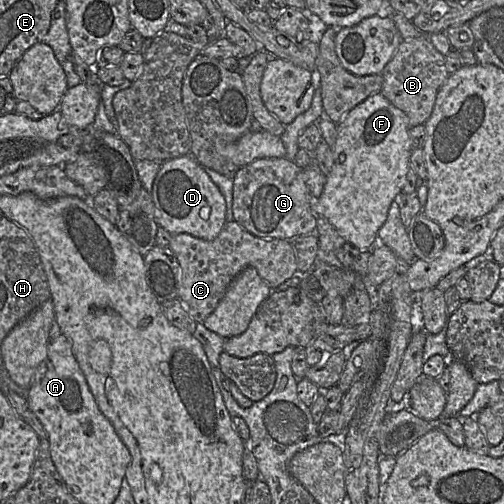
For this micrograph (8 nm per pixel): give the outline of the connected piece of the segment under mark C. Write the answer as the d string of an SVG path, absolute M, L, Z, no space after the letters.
M226 221L218 236L211 241L187 233L171 235L169 248L179 263L178 299L184 304L188 314L196 323L202 323L215 310L232 280L248 266L254 267L272 290L298 273L295 253L289 240L264 239L254 236L235 221Z

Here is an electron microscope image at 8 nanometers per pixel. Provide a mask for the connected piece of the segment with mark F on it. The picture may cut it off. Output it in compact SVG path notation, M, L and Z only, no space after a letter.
M380 92L350 110L337 124L334 163L319 198L311 208L325 217L337 232L360 251L369 251L385 223L392 202L402 193L413 151L406 114Z

